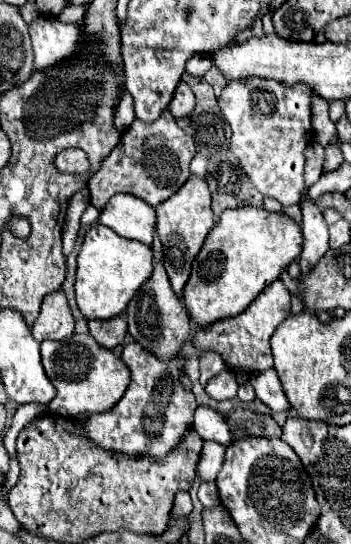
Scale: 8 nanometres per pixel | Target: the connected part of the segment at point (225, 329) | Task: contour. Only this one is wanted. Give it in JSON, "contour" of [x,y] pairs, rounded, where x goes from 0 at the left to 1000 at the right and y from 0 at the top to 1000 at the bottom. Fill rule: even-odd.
{"contour":[[[783,515],[783,522],[766,522],[721,555],[704,574],[687,574],[670,585],[635,585],[613,592],[601,603],[561,603],[550,614],[550,632],[567,647],[613,643],[635,654],[647,676],[670,680],[709,680],[744,684],[778,673],[778,654],[766,640],[766,625],[783,610],[783,603],[829,577],[829,537],[812,529],[801,515]]]}

